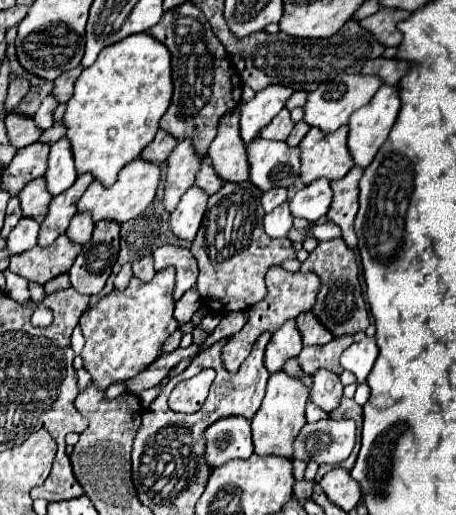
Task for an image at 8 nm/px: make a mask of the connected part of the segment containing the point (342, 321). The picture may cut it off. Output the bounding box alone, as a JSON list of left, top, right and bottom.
[301,239,369,337]

